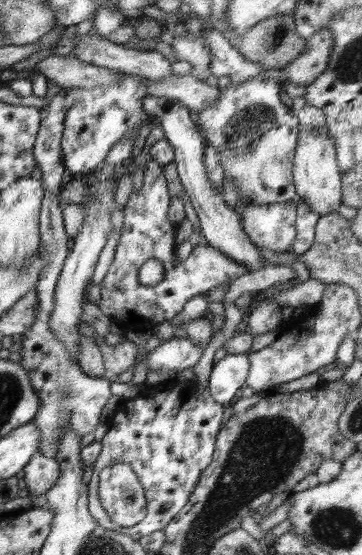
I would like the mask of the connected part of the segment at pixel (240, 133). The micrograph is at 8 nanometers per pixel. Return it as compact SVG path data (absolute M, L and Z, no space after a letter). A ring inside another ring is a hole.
M258 75L245 83L239 83L238 87L231 86L230 89L223 91L213 105L194 116L203 137L207 140L207 145L218 149L226 177L231 177L235 181L239 188L239 199L241 193L247 206L267 205L289 200L297 203L300 199L297 197L293 183L292 165L301 125L295 111L285 106L279 99L282 88L283 85L276 79Z

